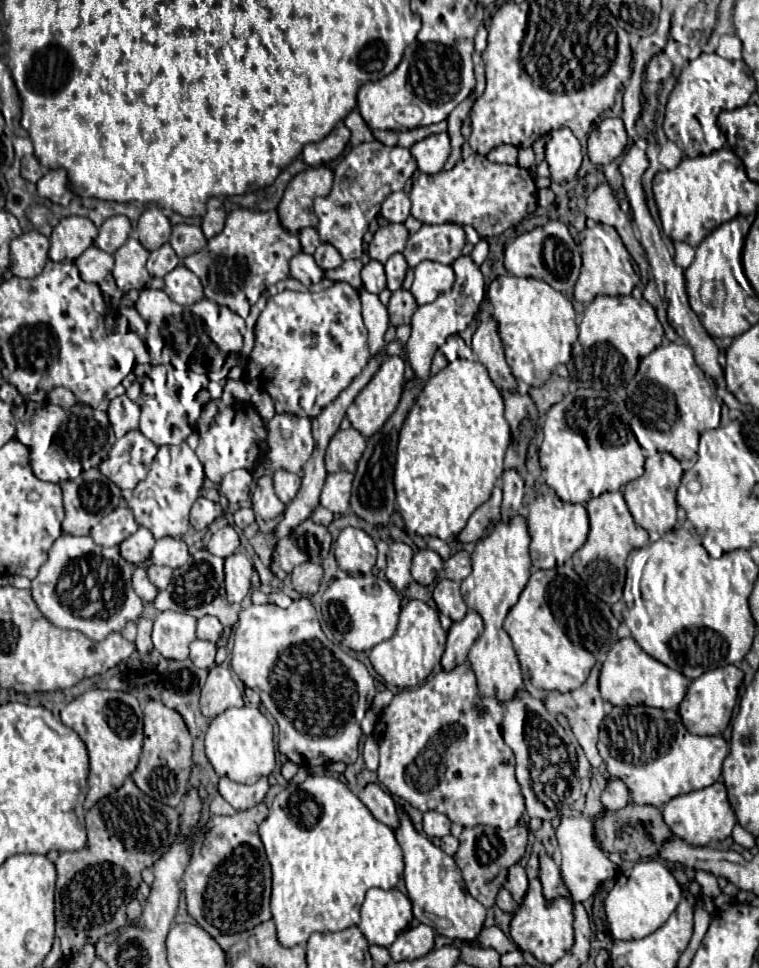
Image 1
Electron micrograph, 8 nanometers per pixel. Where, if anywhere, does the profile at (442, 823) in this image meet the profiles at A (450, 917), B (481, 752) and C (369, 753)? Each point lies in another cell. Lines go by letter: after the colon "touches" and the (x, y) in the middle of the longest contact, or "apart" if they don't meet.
A: touches (427, 836)
B: touches (441, 812)
C: apart

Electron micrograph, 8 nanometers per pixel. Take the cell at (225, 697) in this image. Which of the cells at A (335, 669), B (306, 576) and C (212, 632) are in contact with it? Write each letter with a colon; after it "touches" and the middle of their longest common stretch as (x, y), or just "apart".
A: touches (232, 673)
B: apart
C: apart

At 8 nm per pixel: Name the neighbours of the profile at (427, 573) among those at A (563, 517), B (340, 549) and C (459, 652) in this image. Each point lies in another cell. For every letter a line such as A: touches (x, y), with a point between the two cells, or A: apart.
A: apart
B: apart
C: apart

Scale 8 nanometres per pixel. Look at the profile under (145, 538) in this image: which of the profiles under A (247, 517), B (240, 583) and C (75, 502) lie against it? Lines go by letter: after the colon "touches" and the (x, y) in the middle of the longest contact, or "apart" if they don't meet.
A: apart
B: apart
C: apart

